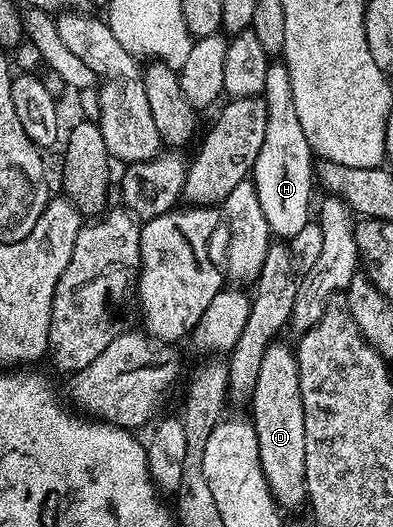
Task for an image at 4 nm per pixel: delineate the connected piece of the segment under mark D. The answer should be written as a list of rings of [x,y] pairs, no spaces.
[[[273,341],[263,351],[258,379],[250,400],[250,422],[255,429],[255,436],[258,437],[259,460],[267,487],[281,510],[288,511],[300,506],[303,508],[307,502],[306,435],[295,350],[280,342]]]

